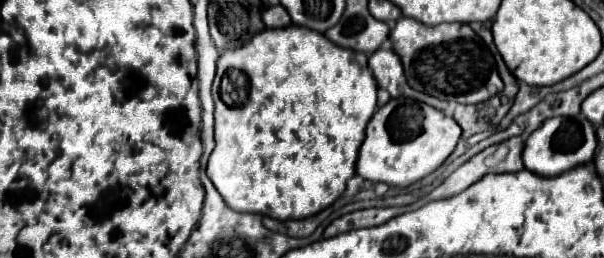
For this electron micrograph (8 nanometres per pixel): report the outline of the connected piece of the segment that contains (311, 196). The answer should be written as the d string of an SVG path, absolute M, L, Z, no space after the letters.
M301 26L287 28L267 28L257 32L257 36L249 38L243 46L235 50L223 50L217 60L217 76L213 82L213 100L215 100L215 150L207 164L207 176L213 186L223 196L225 204L237 212L257 212L275 220L301 220L319 214L327 206L331 206L343 192L347 180L355 174L355 164L359 156L359 146L365 138L365 126L371 120L377 108L377 82L367 66L367 54L353 52L329 42L319 32L309 32Z

